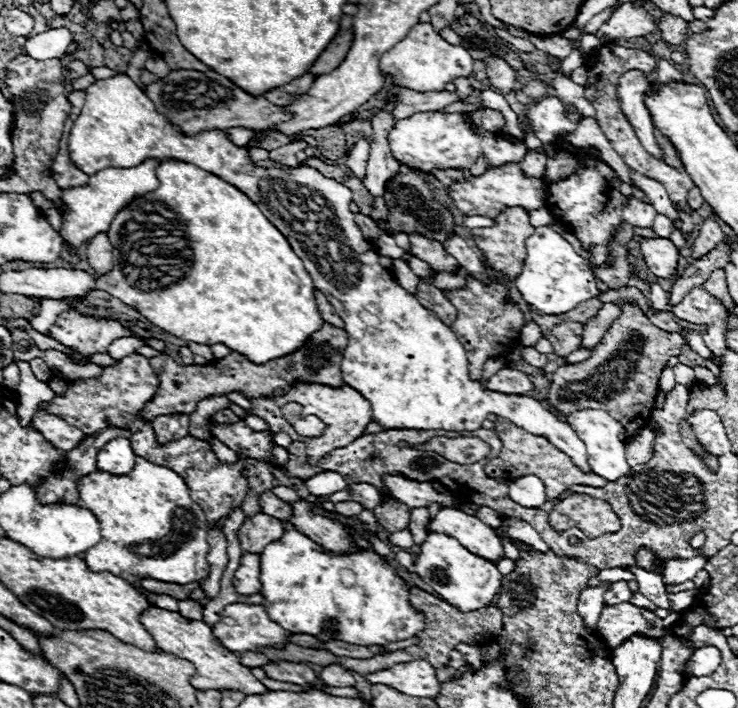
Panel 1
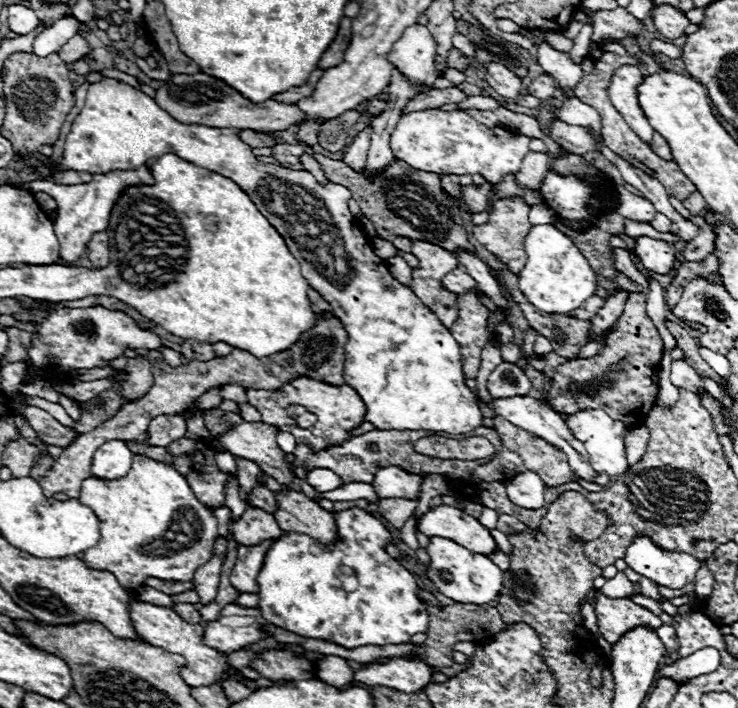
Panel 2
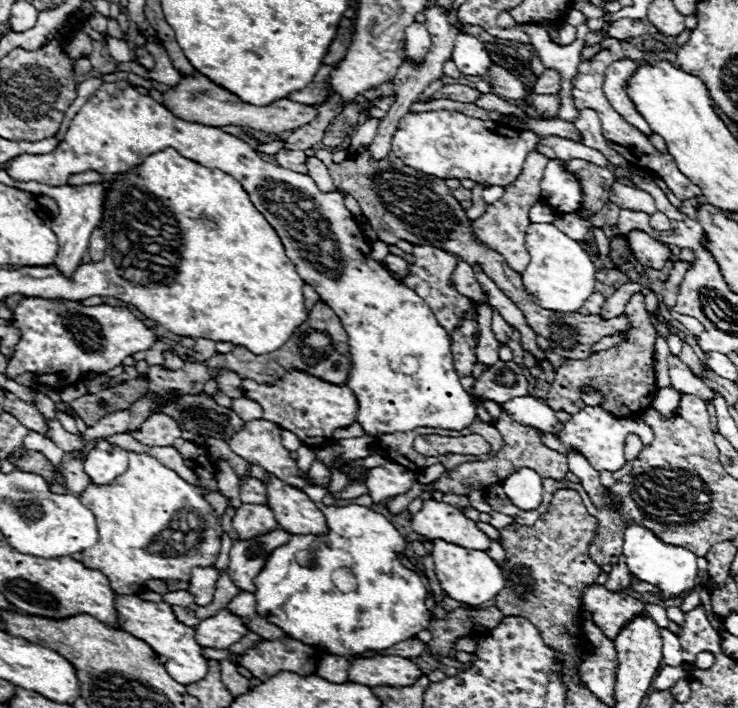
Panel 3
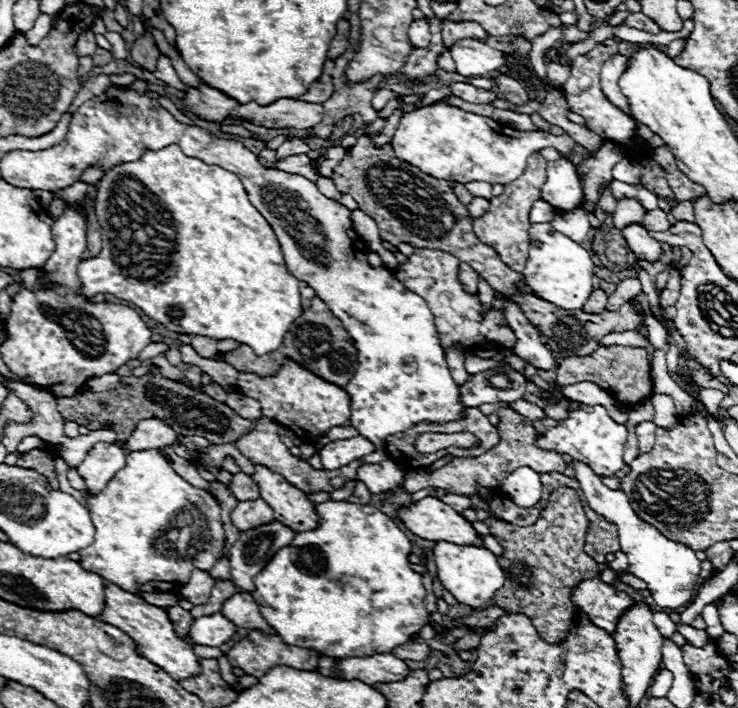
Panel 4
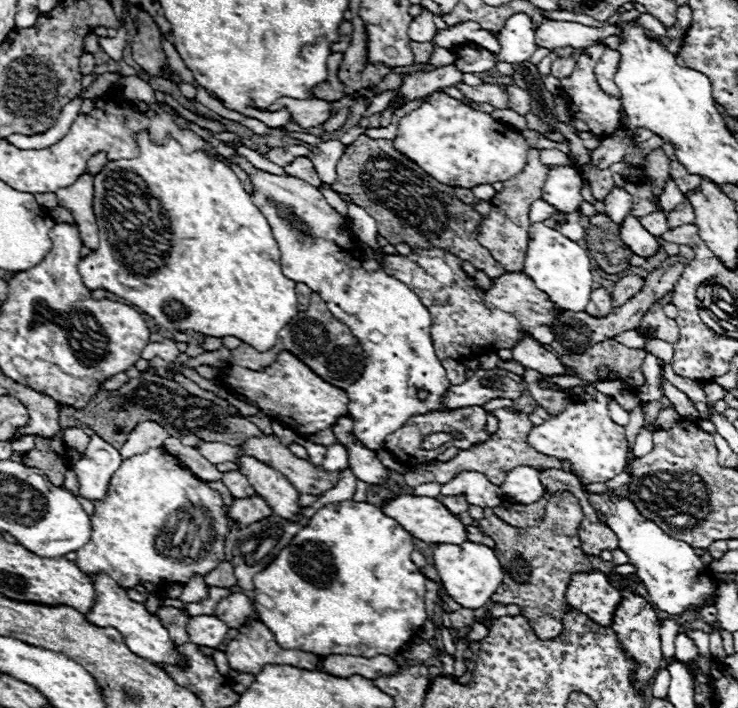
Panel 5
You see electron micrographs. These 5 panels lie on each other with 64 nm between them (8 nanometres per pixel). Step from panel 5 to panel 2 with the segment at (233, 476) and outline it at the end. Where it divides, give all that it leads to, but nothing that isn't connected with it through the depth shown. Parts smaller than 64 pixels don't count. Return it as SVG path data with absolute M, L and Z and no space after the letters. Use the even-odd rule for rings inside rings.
M254 486L250 490L250 494L248 494L248 504L264 508L266 512L274 512L276 510L276 498L266 486Z

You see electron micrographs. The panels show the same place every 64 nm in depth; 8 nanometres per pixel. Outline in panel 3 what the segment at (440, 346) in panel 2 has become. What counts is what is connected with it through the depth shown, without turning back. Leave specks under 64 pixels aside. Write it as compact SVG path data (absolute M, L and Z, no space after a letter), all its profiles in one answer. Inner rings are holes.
M126 82L102 84L102 90L98 90L96 96L92 96L82 106L82 110L72 118L62 144L54 152L20 154L10 158L4 164L4 168L6 168L6 174L16 182L66 186L70 174L78 174L86 170L96 170L100 174L114 174L114 172L138 166L148 154L160 152L170 146L182 152L182 156L196 160L206 168L222 168L226 174L232 174L246 188L252 204L258 208L258 212L262 212L262 216L278 232L286 248L286 256L290 256L290 260L294 262L298 276L302 276L302 280L308 282L318 292L322 302L326 302L334 310L334 314L340 318L344 330L348 332L348 338L350 338L348 344L352 354L352 370L346 386L354 392L358 400L356 424L362 426L364 434L378 438L380 434L408 432L418 426L460 430L476 418L474 404L466 394L466 390L460 386L460 378L456 376L448 334L444 332L444 328L440 328L432 310L416 292L412 292L400 280L396 280L386 270L386 266L370 258L370 244L366 242L354 216L344 206L346 194L342 190L334 190L328 194L320 192L310 176L260 160L246 142L218 128L184 122L176 118L168 108L164 108L150 96L142 96L136 88L128 86Z

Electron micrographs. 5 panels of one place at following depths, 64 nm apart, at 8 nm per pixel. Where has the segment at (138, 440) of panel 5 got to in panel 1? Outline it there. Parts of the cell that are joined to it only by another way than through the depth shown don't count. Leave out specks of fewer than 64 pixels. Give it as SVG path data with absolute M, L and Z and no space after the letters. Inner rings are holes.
M168 414L168 416L156 416L152 420L154 436L160 444L166 444L170 440L178 440L182 436L188 436L190 418L186 414Z

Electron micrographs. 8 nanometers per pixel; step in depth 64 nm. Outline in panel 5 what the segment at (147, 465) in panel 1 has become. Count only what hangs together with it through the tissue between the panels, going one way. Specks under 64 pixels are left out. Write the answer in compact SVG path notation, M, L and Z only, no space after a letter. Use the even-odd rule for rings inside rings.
M150 448L146 450L144 454L136 454L128 460L124 460L118 468L118 472L112 476L112 482L108 486L108 494L102 502L94 502L94 516L92 516L92 538L90 538L90 544L84 544L82 548L76 550L78 558L76 558L76 564L78 568L82 568L82 572L106 572L110 578L114 578L122 588L134 588L136 584L162 584L162 582L180 582L180 584L186 584L190 582L192 576L200 574L200 576L206 576L210 570L214 570L222 560L224 560L224 540L230 532L230 526L234 524L234 520L228 516L226 508L224 508L224 502L222 502L222 496L212 490L208 486L208 482L196 478L190 470L182 468L180 466L180 460L172 454L168 454L164 448Z

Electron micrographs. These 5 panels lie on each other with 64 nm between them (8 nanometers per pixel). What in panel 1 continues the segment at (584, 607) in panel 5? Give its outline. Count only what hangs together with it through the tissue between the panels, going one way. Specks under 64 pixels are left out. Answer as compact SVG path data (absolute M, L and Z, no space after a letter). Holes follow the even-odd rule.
M630 602L608 606L604 604L598 618L598 636L608 648L616 648L632 634L644 634L648 638L658 638L664 624L654 612L638 608Z

